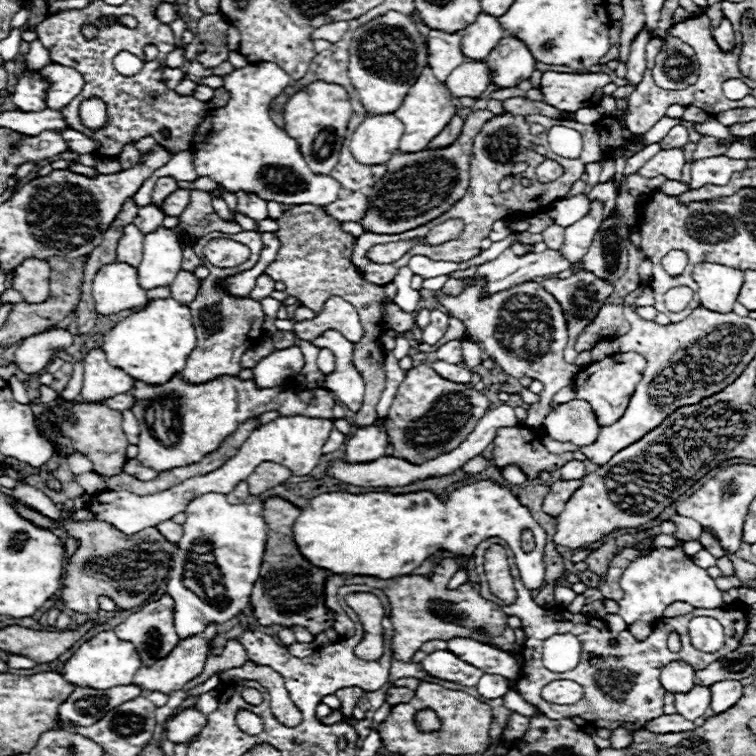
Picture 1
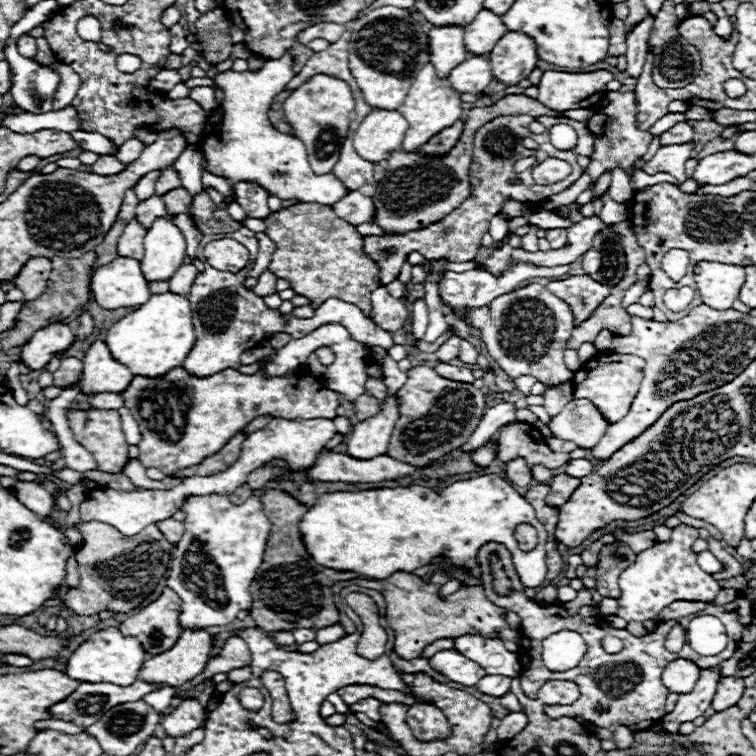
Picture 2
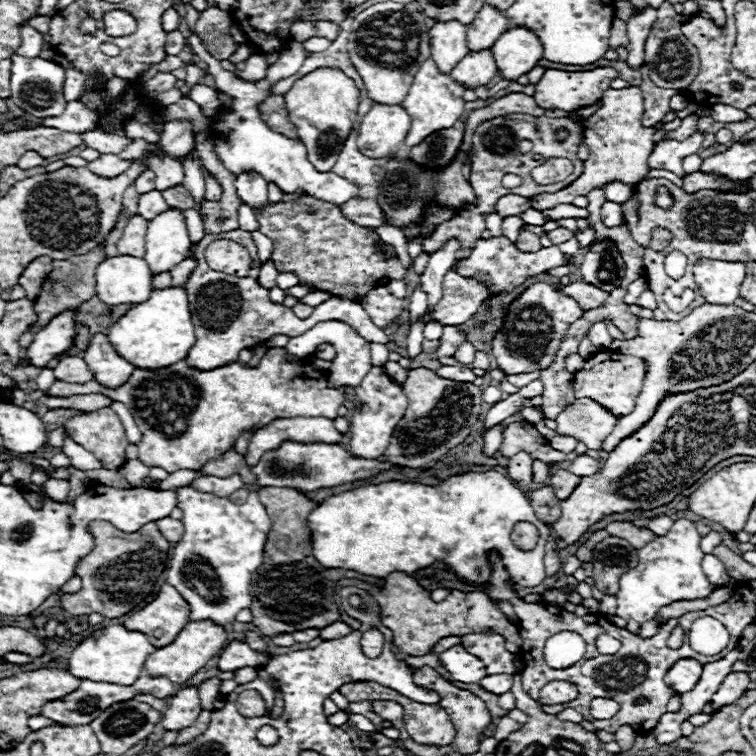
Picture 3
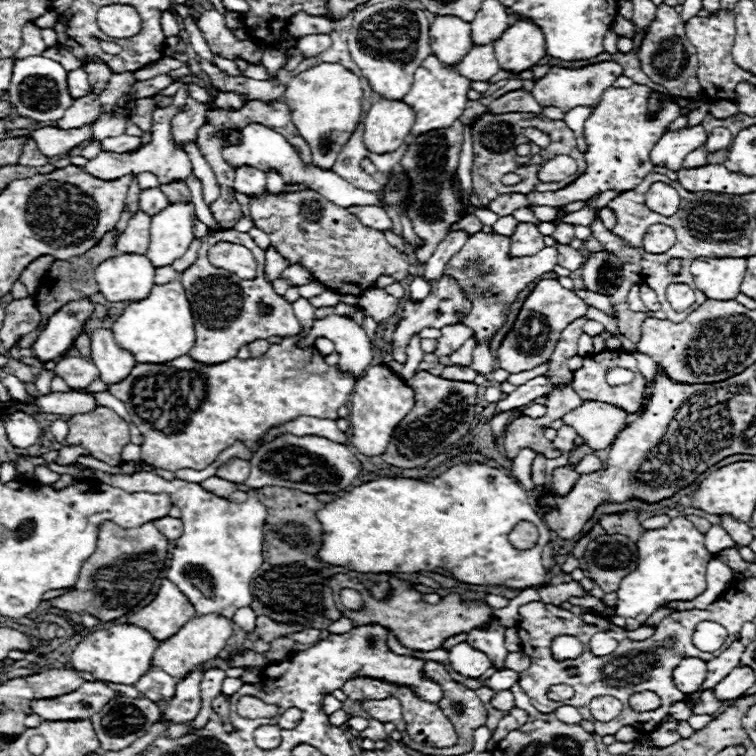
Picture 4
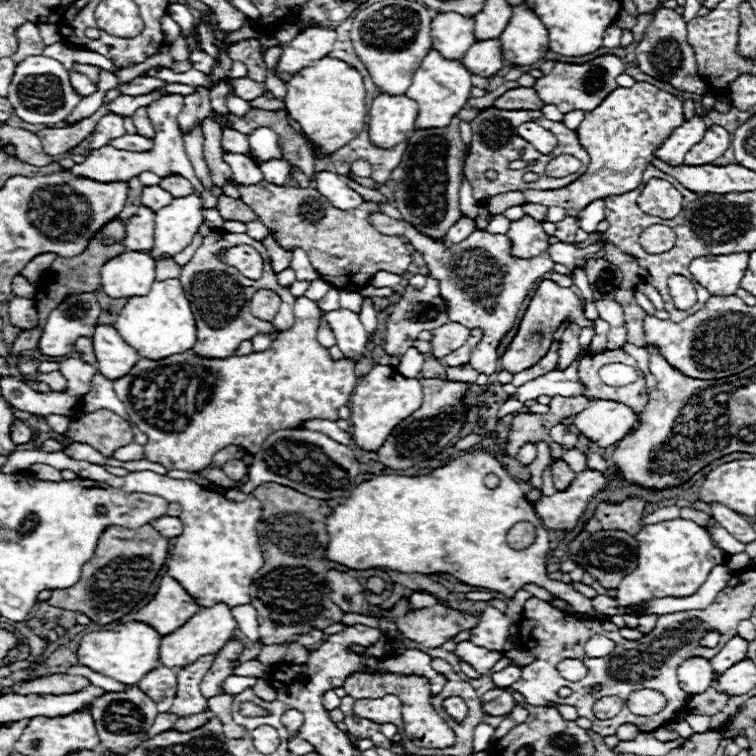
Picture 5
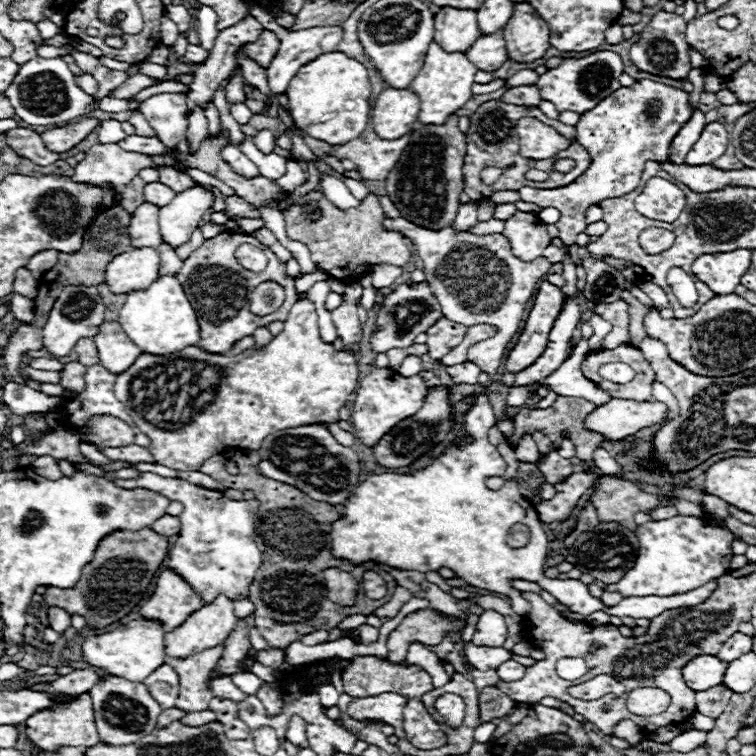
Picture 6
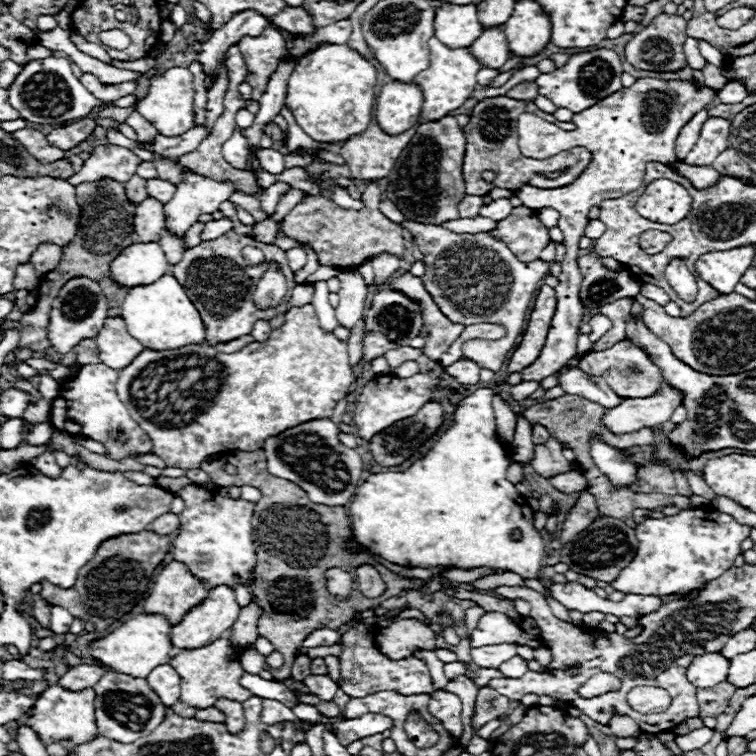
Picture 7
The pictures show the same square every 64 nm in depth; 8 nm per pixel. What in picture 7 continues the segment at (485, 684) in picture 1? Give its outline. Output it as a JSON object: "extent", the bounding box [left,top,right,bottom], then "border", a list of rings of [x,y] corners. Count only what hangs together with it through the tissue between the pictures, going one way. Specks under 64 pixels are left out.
{"extent":[498,656,528,678],"border":[[[514,656],[510,658],[508,662],[504,662],[500,668],[498,668],[506,678],[520,678],[528,672],[528,664],[522,656]]]}

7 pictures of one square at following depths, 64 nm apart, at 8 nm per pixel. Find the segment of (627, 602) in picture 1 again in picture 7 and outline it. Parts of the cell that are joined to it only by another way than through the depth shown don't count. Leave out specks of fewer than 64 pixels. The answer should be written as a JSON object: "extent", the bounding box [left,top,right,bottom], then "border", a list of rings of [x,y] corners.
{"extent":[610,508,752,596],"border":[[[692,508],[680,510],[676,516],[648,518],[644,524],[636,526],[638,550],[634,560],[620,570],[620,576],[610,586],[624,594],[642,596],[682,594],[700,588],[732,566],[750,530],[752,526],[738,524],[730,514],[714,508]]]}

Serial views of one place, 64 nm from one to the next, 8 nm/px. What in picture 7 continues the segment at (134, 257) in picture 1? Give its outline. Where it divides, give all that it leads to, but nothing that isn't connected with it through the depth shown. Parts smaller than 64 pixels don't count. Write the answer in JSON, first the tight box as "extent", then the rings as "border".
{"extent":[134,196,166,242],"border":[[[148,196],[144,202],[136,206],[134,232],[138,234],[140,242],[158,242],[164,222],[166,222],[164,204],[158,202],[156,198]]]}

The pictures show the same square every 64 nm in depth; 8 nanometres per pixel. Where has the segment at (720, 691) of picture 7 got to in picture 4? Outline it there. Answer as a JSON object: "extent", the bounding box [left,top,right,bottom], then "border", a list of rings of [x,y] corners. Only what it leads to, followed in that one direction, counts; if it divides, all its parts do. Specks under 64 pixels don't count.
{"extent":[692,690,722,714],"border":[[[706,690],[704,694],[700,694],[700,698],[692,704],[692,714],[714,714],[718,712],[718,708],[722,706],[722,700],[714,698],[712,690]]]}

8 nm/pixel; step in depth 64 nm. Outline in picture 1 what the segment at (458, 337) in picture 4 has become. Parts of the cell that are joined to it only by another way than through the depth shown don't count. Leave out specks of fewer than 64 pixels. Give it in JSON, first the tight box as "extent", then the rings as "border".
{"extent":[436,340,464,362],"border":[[[452,340],[452,342],[442,344],[442,346],[436,350],[436,358],[438,358],[438,360],[444,360],[444,362],[464,362],[460,340]]]}

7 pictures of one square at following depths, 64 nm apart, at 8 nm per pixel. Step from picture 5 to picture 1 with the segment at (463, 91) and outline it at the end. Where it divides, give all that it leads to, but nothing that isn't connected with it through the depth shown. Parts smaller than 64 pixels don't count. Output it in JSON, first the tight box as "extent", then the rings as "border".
{"extent":[394,66,458,152],"border":[[[426,66],[422,70],[422,74],[418,76],[416,84],[406,94],[402,106],[394,112],[404,122],[404,128],[406,128],[404,130],[404,138],[400,140],[400,152],[418,152],[418,150],[424,150],[426,144],[448,126],[452,116],[456,116],[456,110],[458,108],[452,104],[452,94],[450,94],[448,86],[438,82],[436,76],[432,74],[432,68]]]}

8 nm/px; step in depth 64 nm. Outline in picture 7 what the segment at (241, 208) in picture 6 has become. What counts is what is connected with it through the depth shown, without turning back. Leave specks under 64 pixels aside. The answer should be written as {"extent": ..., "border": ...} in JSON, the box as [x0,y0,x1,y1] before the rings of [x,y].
{"extent":[230,192,268,222],"border":[[[239,192],[239,195],[230,198],[230,202],[252,214],[256,222],[262,222],[262,220],[268,218],[268,214],[262,212],[262,208],[260,208],[260,198],[258,195],[247,195]]]}

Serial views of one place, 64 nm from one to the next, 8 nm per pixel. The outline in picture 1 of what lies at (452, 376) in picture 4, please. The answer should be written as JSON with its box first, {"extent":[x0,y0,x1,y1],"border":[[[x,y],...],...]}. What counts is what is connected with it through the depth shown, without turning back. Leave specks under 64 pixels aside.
{"extent":[432,362,472,384],"border":[[[434,362],[432,368],[448,378],[450,382],[460,382],[460,384],[468,384],[472,380],[472,372],[466,366],[458,366],[458,364],[448,364],[448,362]]]}

